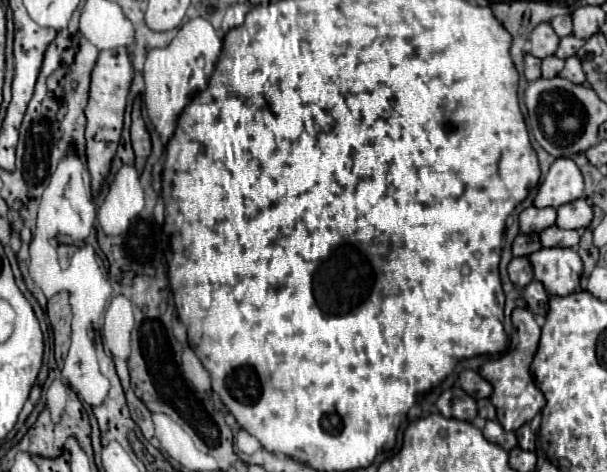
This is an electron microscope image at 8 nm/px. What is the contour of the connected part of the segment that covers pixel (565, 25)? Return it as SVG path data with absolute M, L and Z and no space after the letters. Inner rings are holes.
M558 16L550 22L550 26L554 28L554 32L558 36L568 36L572 32L572 18L570 16Z

